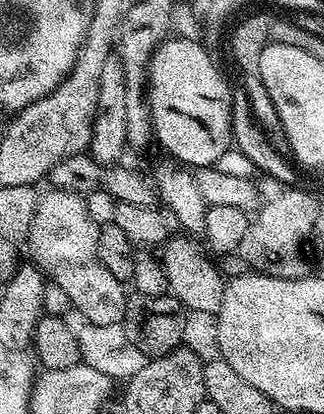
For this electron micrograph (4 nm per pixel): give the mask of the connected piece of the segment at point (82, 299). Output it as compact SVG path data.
M53 188L39 198L36 202L36 210L32 216L32 225L28 229L26 238L26 249L32 252L31 264L35 265L51 284L62 287L66 295L70 295L70 303L73 310L84 316L83 320L89 325L119 325L124 320L124 312L128 306L128 297L124 289L125 282L114 279L106 267L98 259L98 235L100 225L98 221L88 214L88 205L83 196L78 193L69 193L66 189Z

